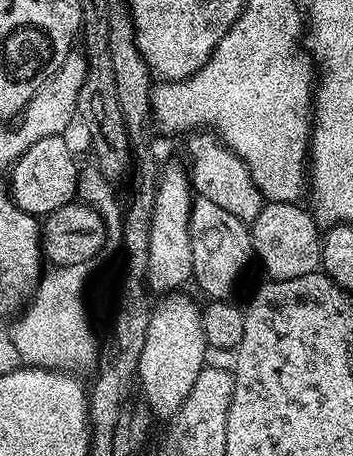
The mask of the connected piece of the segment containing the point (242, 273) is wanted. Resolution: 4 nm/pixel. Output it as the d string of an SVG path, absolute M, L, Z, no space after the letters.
M196 198L191 204L189 233L193 245L194 286L199 286L212 300L230 300L243 283L253 263L251 233L248 224L233 213L213 205L213 201Z

